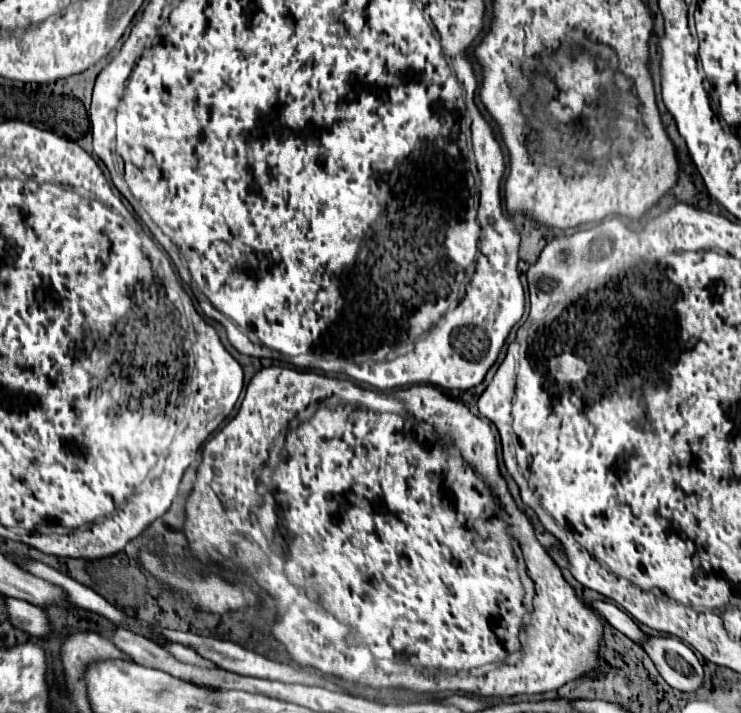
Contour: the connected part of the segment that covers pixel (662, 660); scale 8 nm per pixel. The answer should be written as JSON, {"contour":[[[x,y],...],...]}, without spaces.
{"contour":[[[649,637],[649,641],[641,647],[673,689],[693,693],[701,687],[703,665],[683,641],[675,637]]]}

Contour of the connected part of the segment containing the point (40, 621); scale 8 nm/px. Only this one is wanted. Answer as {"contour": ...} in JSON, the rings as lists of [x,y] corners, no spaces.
{"contour":[[[7,597],[7,615],[13,625],[21,627],[23,631],[37,635],[37,637],[47,637],[51,633],[51,623],[47,613],[41,607],[35,607],[27,601]]]}

